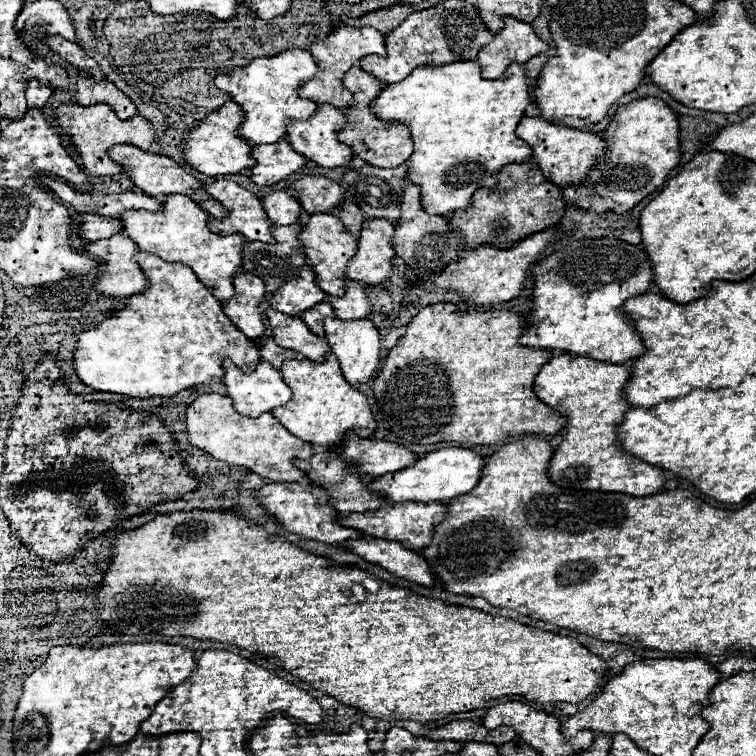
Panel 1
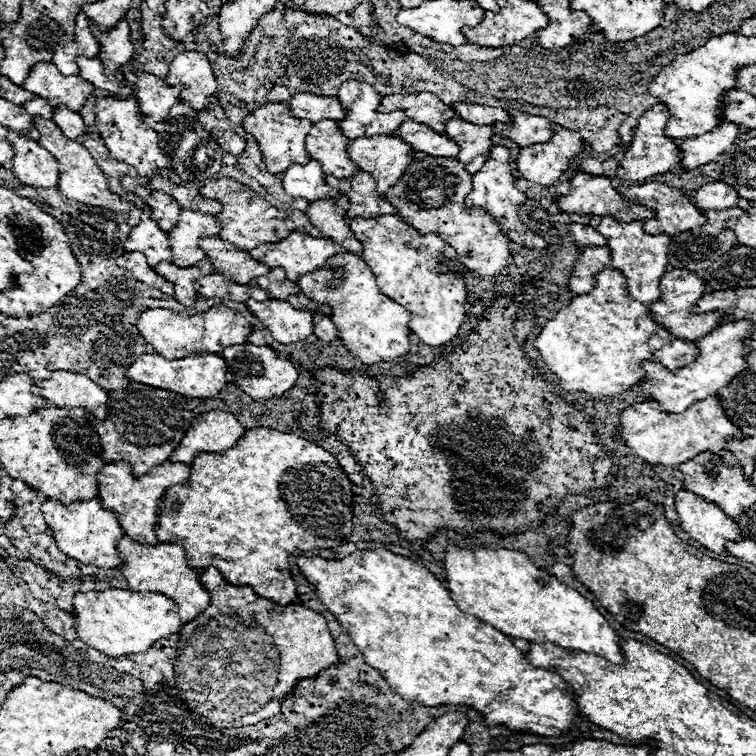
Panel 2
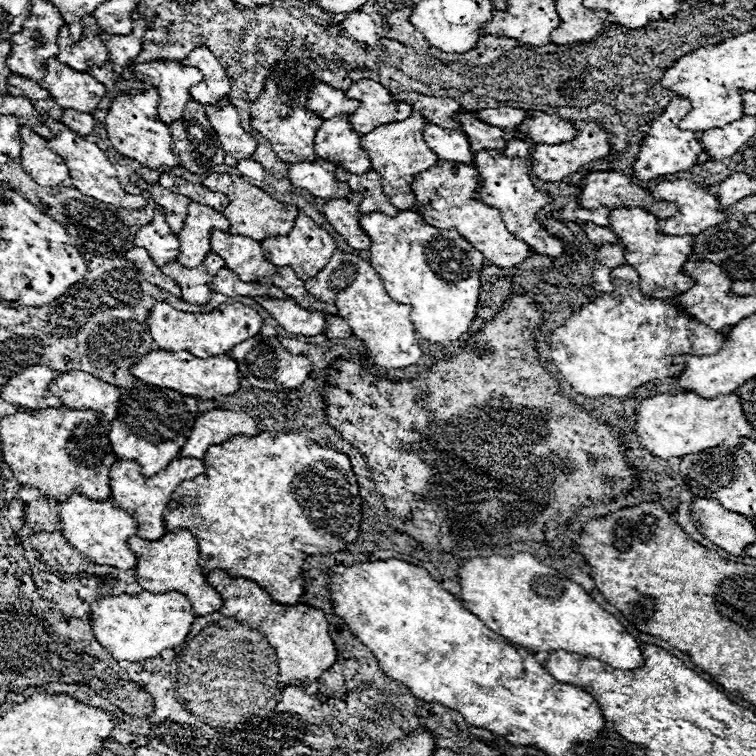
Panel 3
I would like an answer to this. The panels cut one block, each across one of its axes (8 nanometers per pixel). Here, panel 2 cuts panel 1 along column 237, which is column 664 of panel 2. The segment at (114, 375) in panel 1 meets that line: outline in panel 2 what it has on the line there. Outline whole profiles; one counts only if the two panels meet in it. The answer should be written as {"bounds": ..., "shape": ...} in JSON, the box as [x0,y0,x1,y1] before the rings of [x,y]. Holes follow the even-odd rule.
{"bounds":[534,270,696,398],"shape":[[[618,270],[596,274],[596,286],[590,294],[576,296],[562,308],[540,332],[534,342],[548,368],[560,378],[564,390],[586,392],[594,398],[616,396],[644,378],[640,364],[644,360],[668,358],[672,370],[696,360],[696,342],[672,336],[652,320],[646,304],[632,300],[626,290],[626,276]]]}

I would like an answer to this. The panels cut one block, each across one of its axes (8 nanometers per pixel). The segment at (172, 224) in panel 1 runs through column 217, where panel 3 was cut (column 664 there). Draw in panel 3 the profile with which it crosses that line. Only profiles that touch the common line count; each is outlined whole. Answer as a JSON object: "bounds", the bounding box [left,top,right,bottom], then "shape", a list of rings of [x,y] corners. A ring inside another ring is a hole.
{"bounds":[610,208,694,298],"shape":[[[618,208],[610,212],[610,228],[620,238],[620,244],[628,250],[626,264],[634,266],[640,276],[640,288],[650,298],[668,298],[692,288],[694,280],[682,270],[684,262],[692,254],[694,236],[670,236],[658,232],[658,218],[644,208]]]}

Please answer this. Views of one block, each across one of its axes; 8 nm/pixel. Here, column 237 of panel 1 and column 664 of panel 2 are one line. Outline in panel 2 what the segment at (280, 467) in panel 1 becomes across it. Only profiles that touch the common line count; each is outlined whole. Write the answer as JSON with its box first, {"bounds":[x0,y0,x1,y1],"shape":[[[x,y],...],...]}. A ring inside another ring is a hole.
{"bounds":[620,398,746,466],"shape":[[[718,398],[700,400],[700,404],[692,404],[692,408],[688,412],[680,412],[680,416],[668,416],[668,412],[660,412],[660,404],[656,404],[654,400],[632,404],[620,414],[620,424],[622,424],[622,436],[630,450],[634,450],[642,460],[650,464],[664,464],[664,466],[682,464],[704,450],[718,452],[726,448],[726,438],[736,440],[746,438],[744,432],[740,432],[728,420]]]}

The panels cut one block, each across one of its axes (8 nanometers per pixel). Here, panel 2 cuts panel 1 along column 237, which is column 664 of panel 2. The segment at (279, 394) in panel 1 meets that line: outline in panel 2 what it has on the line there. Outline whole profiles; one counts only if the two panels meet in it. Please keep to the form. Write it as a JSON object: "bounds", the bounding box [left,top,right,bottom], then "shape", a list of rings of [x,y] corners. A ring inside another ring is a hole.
{"bounds":[640,320,752,412],"shape":[[[748,320],[718,326],[716,330],[712,330],[710,334],[706,334],[696,342],[700,350],[698,358],[692,364],[682,366],[678,370],[668,370],[656,362],[644,362],[642,368],[646,370],[646,378],[640,382],[640,386],[652,396],[652,400],[660,402],[662,410],[684,412],[692,404],[708,396],[716,396],[720,388],[724,388],[734,376],[744,372],[746,354],[750,352],[750,348],[746,346],[750,342],[750,332],[752,332],[752,324],[748,324]]]}

